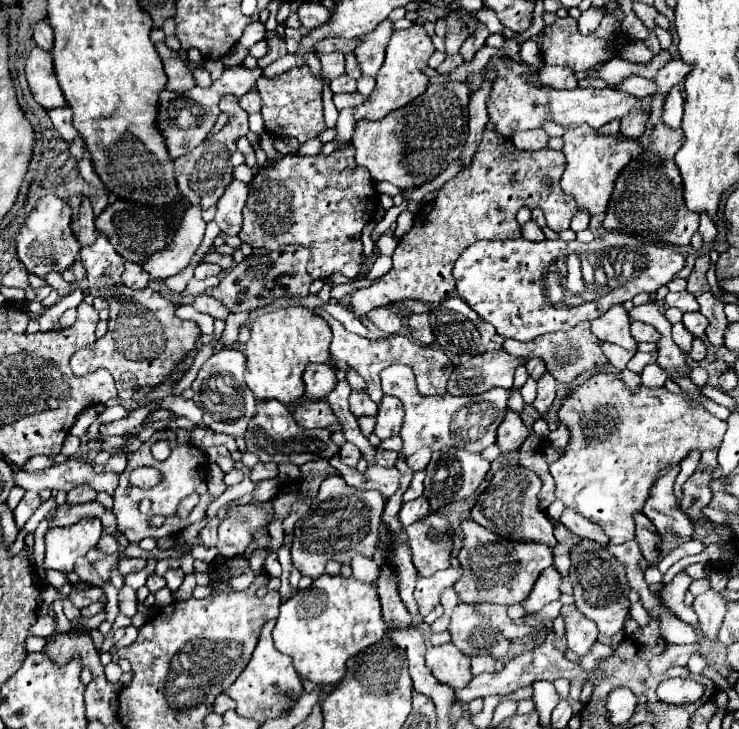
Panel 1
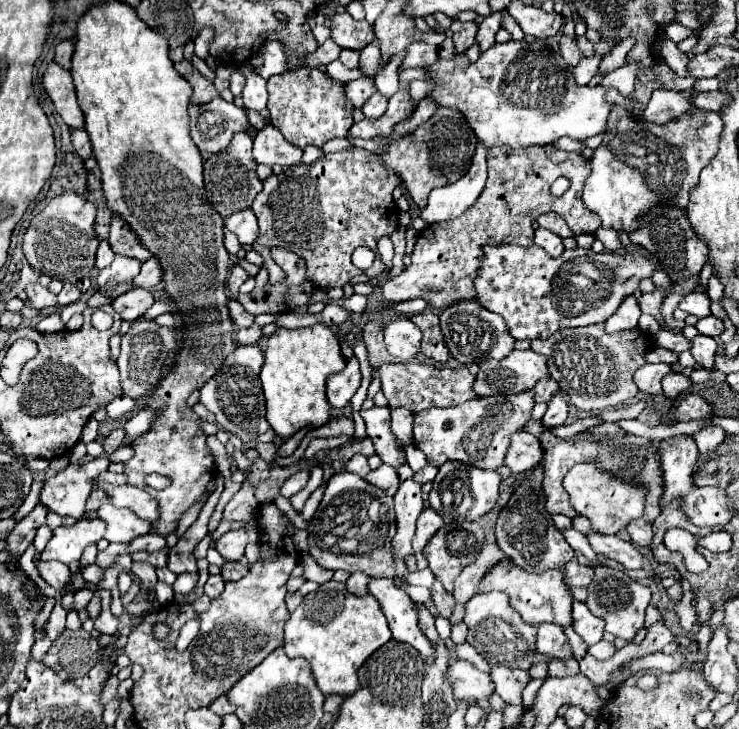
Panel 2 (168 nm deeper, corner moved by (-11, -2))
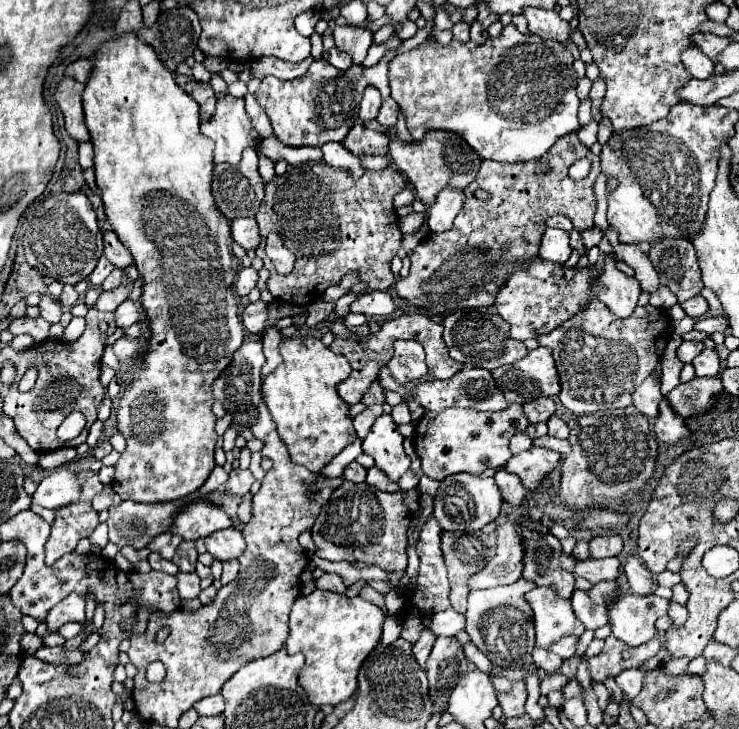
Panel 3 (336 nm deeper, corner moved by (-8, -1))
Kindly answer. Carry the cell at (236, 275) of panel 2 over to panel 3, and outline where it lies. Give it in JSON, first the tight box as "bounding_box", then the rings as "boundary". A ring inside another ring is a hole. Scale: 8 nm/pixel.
{"bounding_box":[234,267,258,297],"boundary":[[[250,267],[250,269],[242,269],[242,271],[238,273],[234,287],[236,287],[236,293],[238,293],[240,297],[244,297],[244,295],[248,295],[248,293],[256,287],[256,283],[258,283],[258,273]]]}

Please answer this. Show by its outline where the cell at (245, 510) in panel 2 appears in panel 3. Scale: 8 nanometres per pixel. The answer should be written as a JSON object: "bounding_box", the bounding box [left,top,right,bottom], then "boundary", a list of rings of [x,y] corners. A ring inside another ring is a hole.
{"bounding_box":[224,469,254,495],"boundary":[[[232,469],[224,489],[232,495],[246,495],[254,483],[254,477],[248,469]]]}

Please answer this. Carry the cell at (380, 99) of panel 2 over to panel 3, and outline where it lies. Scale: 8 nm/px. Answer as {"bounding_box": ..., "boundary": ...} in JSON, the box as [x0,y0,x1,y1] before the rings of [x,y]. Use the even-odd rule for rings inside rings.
{"bounding_box":[376,97,398,127],"boundary":[[[392,97],[390,99],[384,99],[384,103],[382,103],[380,113],[378,113],[376,119],[384,127],[394,127],[396,125],[396,121],[398,121],[398,105],[396,105],[396,101],[392,101]]]}

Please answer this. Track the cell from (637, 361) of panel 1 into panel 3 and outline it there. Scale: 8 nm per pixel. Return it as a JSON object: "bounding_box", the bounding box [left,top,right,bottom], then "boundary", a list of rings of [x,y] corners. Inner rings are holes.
{"bounding_box":[634,377,662,417],"boundary":[[[648,377],[644,383],[634,391],[634,405],[648,417],[658,417],[658,405],[662,401],[660,393],[660,379],[658,377]]]}

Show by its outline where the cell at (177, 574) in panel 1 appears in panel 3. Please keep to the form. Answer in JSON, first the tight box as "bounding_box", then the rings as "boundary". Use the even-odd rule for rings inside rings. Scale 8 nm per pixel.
{"bounding_box":[178,573,200,599],"boundary":[[[178,573],[178,591],[182,599],[196,599],[200,593],[200,577],[196,573]]]}

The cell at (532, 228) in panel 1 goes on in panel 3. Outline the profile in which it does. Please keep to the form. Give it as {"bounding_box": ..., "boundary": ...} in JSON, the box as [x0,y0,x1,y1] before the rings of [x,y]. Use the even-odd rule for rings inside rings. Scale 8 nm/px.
{"bounding_box":[540,227,572,265],"boundary":[[[548,227],[544,231],[542,245],[540,245],[540,259],[562,265],[562,263],[568,261],[570,253],[572,253],[572,249],[570,249],[570,237],[568,237],[568,233],[562,231],[562,229]]]}

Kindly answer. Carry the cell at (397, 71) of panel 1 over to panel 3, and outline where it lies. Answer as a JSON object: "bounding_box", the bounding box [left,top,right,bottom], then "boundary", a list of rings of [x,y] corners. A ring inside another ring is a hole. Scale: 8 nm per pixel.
{"bounding_box":[344,129,390,155],"boundary":[[[350,129],[344,139],[344,147],[354,155],[386,155],[390,139],[378,131],[354,131]]]}

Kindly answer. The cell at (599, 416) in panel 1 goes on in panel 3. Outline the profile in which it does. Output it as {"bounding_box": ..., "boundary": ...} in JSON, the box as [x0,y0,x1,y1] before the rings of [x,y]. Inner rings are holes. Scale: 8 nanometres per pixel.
{"bounding_box":[590,535,622,559],"boundary":[[[598,535],[590,541],[590,557],[602,559],[602,557],[614,557],[622,551],[622,539],[620,535]]]}

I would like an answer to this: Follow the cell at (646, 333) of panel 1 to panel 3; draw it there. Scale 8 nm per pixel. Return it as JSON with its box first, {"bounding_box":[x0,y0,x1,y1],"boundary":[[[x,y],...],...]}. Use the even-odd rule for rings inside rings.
{"bounding_box":[678,341,704,363],"boundary":[[[682,341],[682,345],[678,347],[678,359],[682,363],[692,363],[692,359],[696,355],[700,355],[704,351],[704,343],[696,343],[696,341]]]}

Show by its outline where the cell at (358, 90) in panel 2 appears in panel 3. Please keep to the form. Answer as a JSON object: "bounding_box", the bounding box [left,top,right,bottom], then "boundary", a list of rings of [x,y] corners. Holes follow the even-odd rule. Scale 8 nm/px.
{"bounding_box":[360,85,382,121],"boundary":[[[368,85],[366,91],[364,91],[364,97],[362,97],[362,103],[360,103],[360,119],[362,119],[362,121],[372,121],[372,119],[376,119],[380,105],[382,105],[380,91],[378,91],[376,87]]]}

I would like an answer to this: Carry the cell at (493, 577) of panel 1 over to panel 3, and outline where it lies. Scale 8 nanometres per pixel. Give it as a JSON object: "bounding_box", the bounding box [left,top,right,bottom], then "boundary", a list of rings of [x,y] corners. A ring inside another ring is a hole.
{"bounding_box":[528,587,584,649],"boundary":[[[536,587],[528,593],[534,611],[536,647],[548,649],[566,635],[582,635],[584,625],[576,619],[570,601],[564,601],[548,587]]]}

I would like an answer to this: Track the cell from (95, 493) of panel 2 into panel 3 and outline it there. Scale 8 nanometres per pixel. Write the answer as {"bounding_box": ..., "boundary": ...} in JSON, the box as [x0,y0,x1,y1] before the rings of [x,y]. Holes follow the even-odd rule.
{"bounding_box":[92,487,122,512],"boundary":[[[104,487],[100,493],[96,494],[94,501],[92,501],[92,507],[97,512],[104,511],[104,509],[110,509],[114,505],[118,505],[122,499],[118,497],[118,493],[112,489],[112,487]]]}

